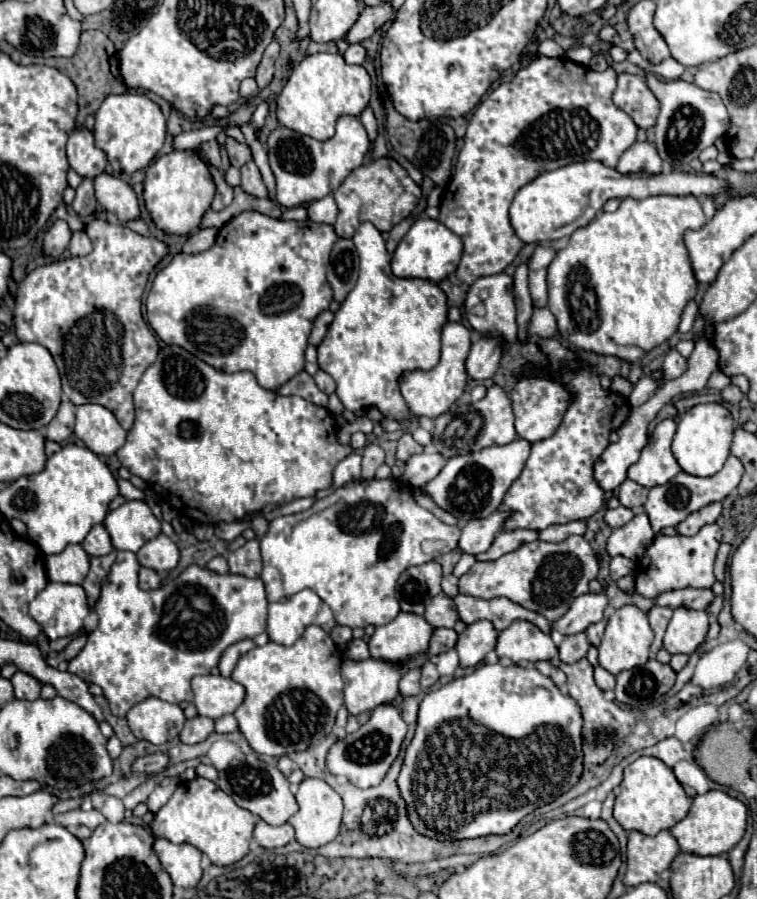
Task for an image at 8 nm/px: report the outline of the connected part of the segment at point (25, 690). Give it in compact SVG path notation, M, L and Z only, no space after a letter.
M17 670L15 676L11 678L11 684L15 688L15 698L17 700L37 700L39 698L41 682L37 682L33 676Z

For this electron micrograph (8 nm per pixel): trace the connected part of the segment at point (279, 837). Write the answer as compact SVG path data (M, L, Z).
M257 822L255 832L253 832L253 840L267 848L267 850L275 850L275 848L283 848L287 846L291 840L295 840L295 830L291 824L281 824L281 826L269 826L267 822Z

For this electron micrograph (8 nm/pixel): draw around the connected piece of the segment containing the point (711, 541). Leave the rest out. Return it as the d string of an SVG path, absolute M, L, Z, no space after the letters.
M717 524L703 526L695 536L657 536L647 548L635 570L635 590L645 598L677 588L711 588L715 582L713 562L721 544L721 528Z

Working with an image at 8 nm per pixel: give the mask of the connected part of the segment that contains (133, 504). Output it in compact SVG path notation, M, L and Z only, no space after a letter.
M131 500L111 510L103 522L115 550L139 552L139 548L161 532L161 522L145 502Z

